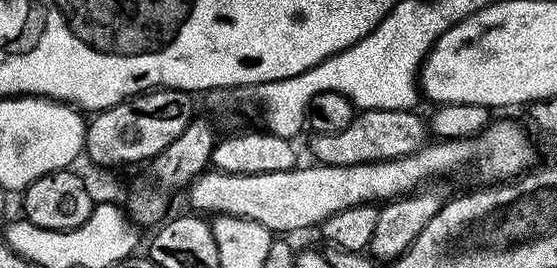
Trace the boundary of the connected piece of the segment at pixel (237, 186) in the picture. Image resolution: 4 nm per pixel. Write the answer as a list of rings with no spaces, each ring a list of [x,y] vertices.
[[[495,121],[485,125],[479,133],[463,137],[460,141],[437,140],[435,143],[426,143],[417,153],[389,161],[375,161],[350,167],[330,167],[308,163],[305,169],[297,167],[290,171],[274,171],[266,175],[234,175],[233,173],[205,171],[187,186],[186,194],[188,193],[189,203],[196,208],[193,210],[201,214],[245,217],[254,223],[262,223],[262,227],[269,229],[273,235],[292,235],[288,233],[294,232],[295,229],[315,230],[325,219],[338,211],[344,211],[354,205],[383,203],[394,197],[405,196],[433,179],[444,179],[447,173],[456,173],[459,169],[466,168],[471,161],[476,164],[477,171],[485,177],[485,182],[488,183],[504,183],[509,179],[519,177],[521,173],[529,172],[534,165],[532,160],[536,157],[535,151],[532,150],[532,141],[528,138],[529,130],[516,121]]]

